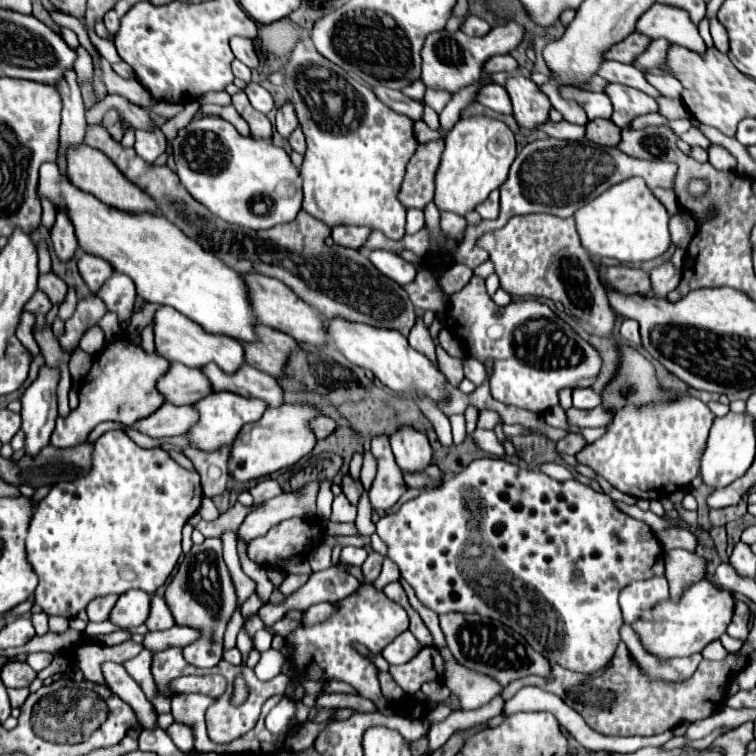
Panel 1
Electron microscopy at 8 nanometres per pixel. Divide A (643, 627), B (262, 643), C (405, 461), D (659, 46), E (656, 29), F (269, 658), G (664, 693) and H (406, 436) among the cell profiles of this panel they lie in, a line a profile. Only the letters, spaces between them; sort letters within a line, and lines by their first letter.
A
B
C H
D
E
F
G

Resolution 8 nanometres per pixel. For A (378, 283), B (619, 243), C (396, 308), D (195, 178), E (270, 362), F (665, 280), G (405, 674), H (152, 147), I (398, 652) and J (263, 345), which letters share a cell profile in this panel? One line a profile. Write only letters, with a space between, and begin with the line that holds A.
A C
B
D
E J
F
G
H
I

